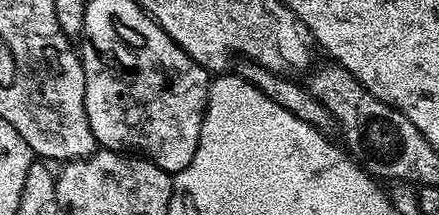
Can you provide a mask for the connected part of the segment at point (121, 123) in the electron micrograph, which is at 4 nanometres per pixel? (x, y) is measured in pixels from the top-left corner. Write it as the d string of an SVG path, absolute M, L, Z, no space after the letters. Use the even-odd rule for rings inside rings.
M108 35L104 41L98 43L102 47L92 47L92 45L96 45L94 39L88 45L80 45L84 81L87 83L92 77L94 63L98 63L102 55L104 57L118 55L124 61L120 67L124 71L122 77L126 83L126 97L124 95L102 97L114 107L116 105L120 107L122 103L122 109L102 109L102 107L108 107L108 103L98 101L98 97L94 101L96 89L86 89L84 105L95 144L116 152L129 149L153 161L160 169L171 173L183 171L188 161L192 161L200 141L200 129L206 116L206 98L210 96L211 72L190 57L173 37L170 37L170 43L168 43L170 51L166 51L166 67L140 67L140 65L134 67L134 61L132 63L128 61L130 57L126 57L126 51L116 49L118 41L114 41L112 35Z

